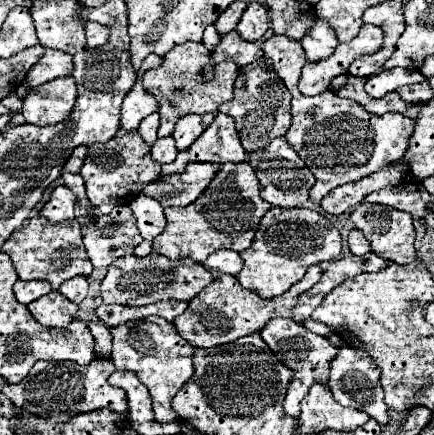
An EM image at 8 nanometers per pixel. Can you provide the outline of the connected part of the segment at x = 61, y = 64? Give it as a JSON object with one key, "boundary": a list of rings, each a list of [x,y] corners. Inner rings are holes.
{"boundary":[[[44,48],[44,54],[38,60],[38,64],[34,64],[30,68],[26,84],[28,84],[28,88],[34,88],[34,86],[40,86],[58,76],[70,76],[72,70],[74,70],[74,64],[70,60],[70,54],[62,54],[58,50]]]}

